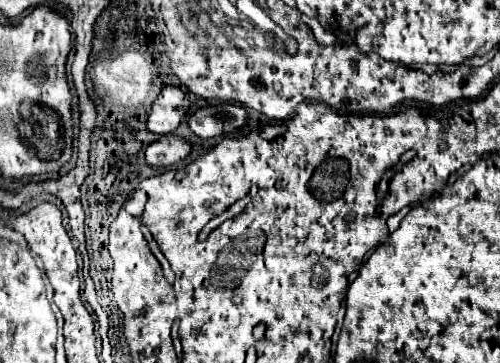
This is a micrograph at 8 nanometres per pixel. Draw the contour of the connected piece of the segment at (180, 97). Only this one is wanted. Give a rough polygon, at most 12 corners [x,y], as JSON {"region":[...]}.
{"region":[[164,87],[152,105],[148,129],[176,131],[190,99]]}

